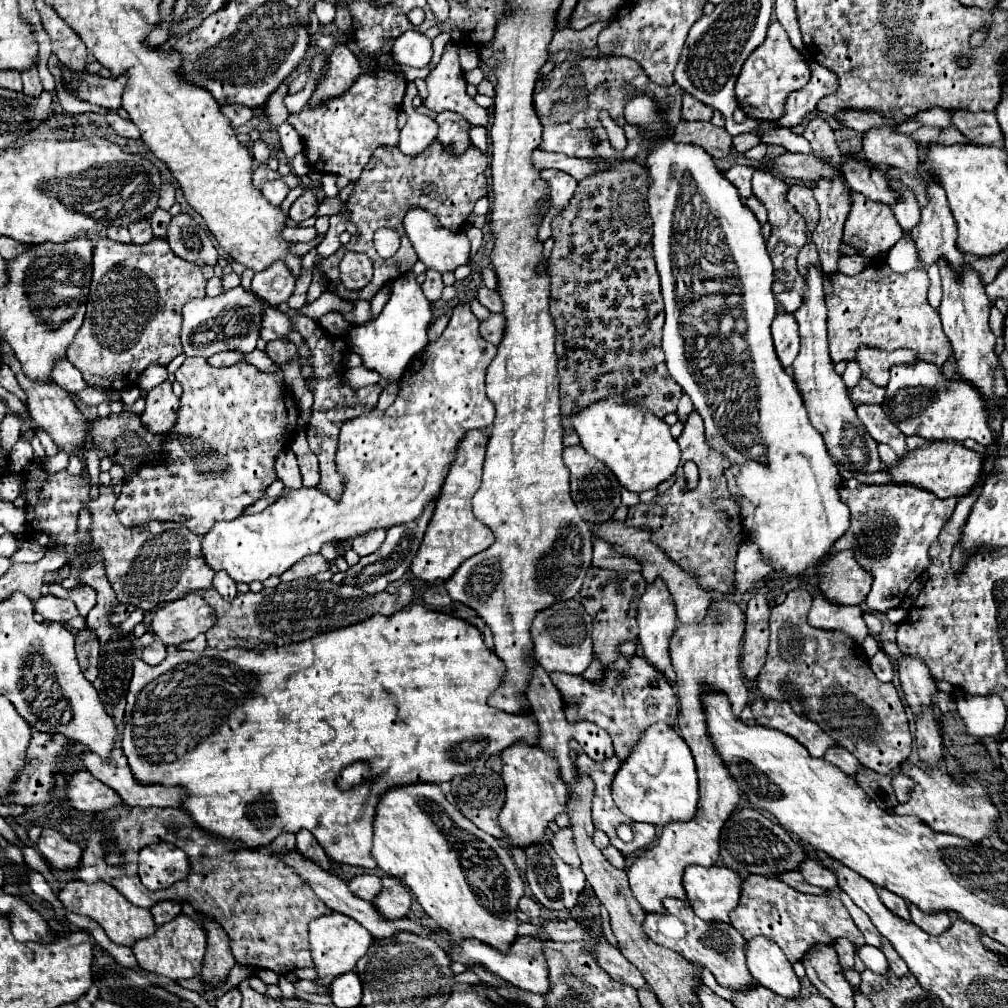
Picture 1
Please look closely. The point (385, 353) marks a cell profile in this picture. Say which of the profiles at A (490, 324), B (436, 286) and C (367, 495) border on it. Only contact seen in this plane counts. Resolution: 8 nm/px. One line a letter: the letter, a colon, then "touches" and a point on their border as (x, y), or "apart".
A: apart
B: touches (424, 296)
C: touches (412, 359)

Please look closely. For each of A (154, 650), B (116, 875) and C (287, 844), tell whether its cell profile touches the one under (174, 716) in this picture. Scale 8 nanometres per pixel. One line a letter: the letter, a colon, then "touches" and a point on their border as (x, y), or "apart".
A: touches (154, 665)
B: touches (216, 838)
C: touches (280, 834)

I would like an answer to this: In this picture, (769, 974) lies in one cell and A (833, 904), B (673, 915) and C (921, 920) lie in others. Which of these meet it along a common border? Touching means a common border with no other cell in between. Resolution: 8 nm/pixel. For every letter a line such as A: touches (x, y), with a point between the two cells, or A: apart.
A: touches (775, 942)
B: touches (746, 963)
C: apart

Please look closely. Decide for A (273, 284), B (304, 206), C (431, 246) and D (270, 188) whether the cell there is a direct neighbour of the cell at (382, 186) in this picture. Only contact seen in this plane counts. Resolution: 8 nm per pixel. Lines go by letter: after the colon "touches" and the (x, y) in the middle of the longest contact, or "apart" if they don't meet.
A: apart
B: apart
C: touches (432, 215)
D: apart

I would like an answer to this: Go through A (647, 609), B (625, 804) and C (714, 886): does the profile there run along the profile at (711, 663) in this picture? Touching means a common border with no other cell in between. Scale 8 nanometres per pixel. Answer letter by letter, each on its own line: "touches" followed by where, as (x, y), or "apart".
A: touches (670, 656)
B: touches (696, 775)
C: touches (685, 869)

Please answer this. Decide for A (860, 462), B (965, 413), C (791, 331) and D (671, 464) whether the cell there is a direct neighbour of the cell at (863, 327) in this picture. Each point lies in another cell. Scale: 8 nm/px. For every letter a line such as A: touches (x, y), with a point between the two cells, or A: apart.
A: touches (826, 321)
B: touches (929, 363)
C: apart
D: apart

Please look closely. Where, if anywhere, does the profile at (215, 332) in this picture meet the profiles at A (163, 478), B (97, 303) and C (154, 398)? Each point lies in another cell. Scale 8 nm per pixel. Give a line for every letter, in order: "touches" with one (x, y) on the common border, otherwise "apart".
A: touches (197, 356)
B: touches (181, 320)
C: apart

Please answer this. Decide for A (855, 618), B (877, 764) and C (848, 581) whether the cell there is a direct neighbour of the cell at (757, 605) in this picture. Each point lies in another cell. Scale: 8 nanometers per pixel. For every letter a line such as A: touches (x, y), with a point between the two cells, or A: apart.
A: apart
B: touches (769, 638)
C: apart

